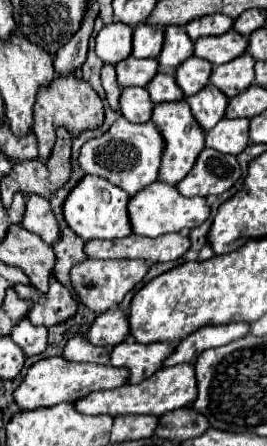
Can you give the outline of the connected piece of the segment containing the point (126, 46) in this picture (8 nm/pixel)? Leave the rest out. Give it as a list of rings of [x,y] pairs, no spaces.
[[[111,23],[105,25],[97,39],[95,39],[95,53],[105,63],[119,63],[131,55],[133,45],[133,27],[123,23]]]

